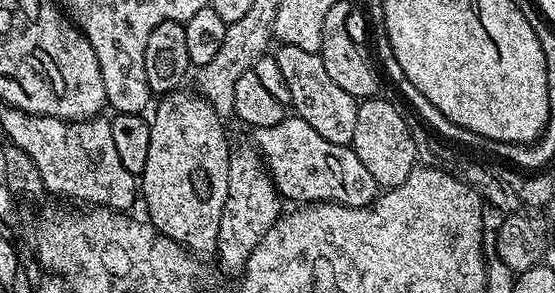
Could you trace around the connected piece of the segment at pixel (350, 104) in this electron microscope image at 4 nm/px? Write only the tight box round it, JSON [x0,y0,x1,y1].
[274,45,359,145]

